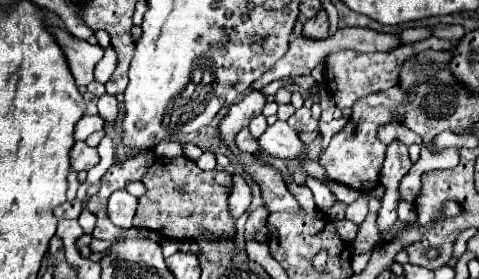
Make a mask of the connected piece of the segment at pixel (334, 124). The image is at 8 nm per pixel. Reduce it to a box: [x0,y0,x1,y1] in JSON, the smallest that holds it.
[319,117,348,149]

